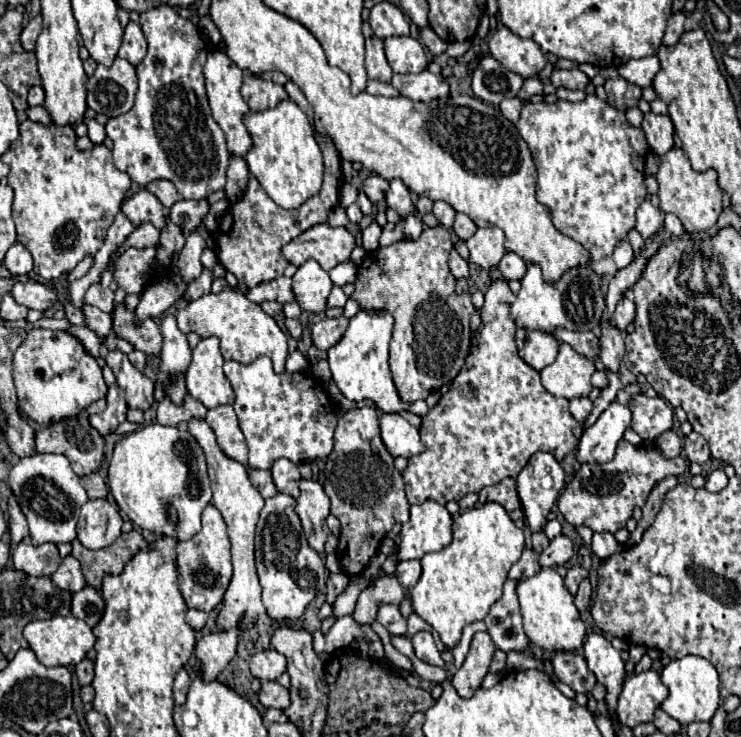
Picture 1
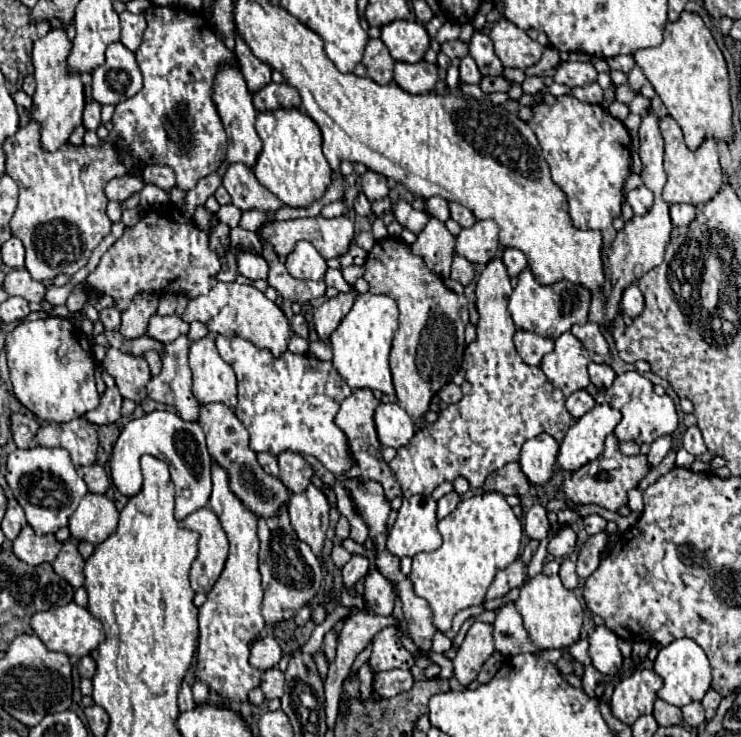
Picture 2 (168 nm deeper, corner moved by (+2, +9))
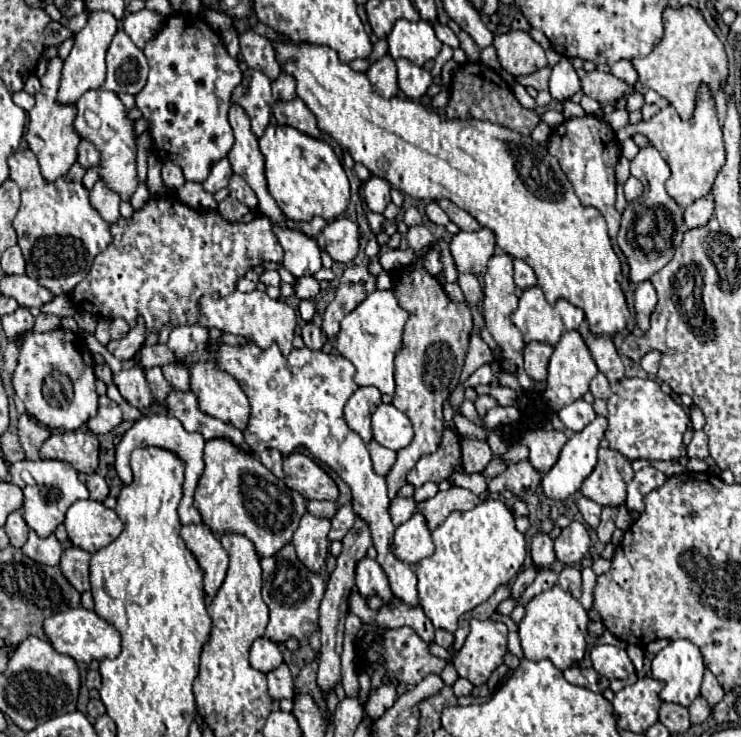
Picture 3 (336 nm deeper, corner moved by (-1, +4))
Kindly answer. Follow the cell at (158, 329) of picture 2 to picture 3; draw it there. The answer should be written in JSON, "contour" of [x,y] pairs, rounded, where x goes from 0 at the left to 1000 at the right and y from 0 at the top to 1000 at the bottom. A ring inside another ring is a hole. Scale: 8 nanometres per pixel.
{"contour":[[[238,442],[229,450],[227,472],[232,475],[235,486],[254,499],[265,491],[291,488],[297,502],[313,507],[321,516],[340,554],[337,575],[329,583],[329,594],[343,616],[351,616],[359,608],[372,608],[383,619],[389,619],[405,608],[413,608],[421,619],[445,632],[475,662],[478,695],[480,700],[494,706],[502,719],[502,733],[510,746],[507,760],[524,779],[529,803],[553,822],[567,820],[561,779],[553,773],[551,765],[534,760],[529,752],[529,727],[534,714],[529,711],[524,697],[526,678],[521,649],[510,646],[502,638],[494,600],[486,594],[486,589],[475,586],[475,581],[470,581],[464,570],[464,548],[483,529],[478,518],[478,494],[459,480],[437,480],[435,475],[418,475],[413,469],[405,475],[397,472],[389,483],[381,483],[372,467],[356,475],[340,464],[327,469],[297,467],[291,472],[281,464],[283,456],[275,442]]]}

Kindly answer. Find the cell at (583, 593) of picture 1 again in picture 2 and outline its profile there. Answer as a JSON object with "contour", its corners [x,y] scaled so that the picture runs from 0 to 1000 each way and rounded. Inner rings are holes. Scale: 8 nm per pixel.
{"contour":[[[808,723],[808,726],[800,726],[792,731],[792,737],[784,745],[781,758],[779,758],[779,780],[781,783],[792,786],[808,769],[811,745],[816,742],[816,737],[819,737],[819,723]]]}

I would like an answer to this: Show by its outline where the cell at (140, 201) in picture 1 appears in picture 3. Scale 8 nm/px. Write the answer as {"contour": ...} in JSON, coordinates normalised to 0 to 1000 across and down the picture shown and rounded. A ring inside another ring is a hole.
{"contour":[[[130,247],[127,255],[121,258],[121,277],[124,277],[124,280],[130,282],[130,288],[135,288],[135,293],[138,293],[140,299],[146,299],[148,304],[162,296],[162,288],[159,288],[162,266],[157,266],[157,261],[151,261],[140,247]]]}

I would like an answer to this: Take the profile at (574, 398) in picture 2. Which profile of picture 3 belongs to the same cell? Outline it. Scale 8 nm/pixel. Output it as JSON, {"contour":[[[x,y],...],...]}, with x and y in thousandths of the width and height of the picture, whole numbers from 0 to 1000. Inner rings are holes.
{"contour":[[[783,540],[783,543],[777,543],[777,545],[767,548],[767,551],[761,551],[761,554],[753,559],[753,567],[758,570],[758,575],[761,575],[767,583],[783,586],[791,575],[796,575],[796,573],[804,567],[804,562],[802,562],[802,556],[799,556],[799,548],[788,545],[788,543]]]}

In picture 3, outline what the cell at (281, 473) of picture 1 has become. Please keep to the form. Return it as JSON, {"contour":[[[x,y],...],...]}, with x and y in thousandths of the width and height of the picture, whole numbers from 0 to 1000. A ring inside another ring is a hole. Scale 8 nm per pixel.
{"contour":[[[405,613],[383,621],[383,643],[386,659],[405,668],[413,678],[456,678],[456,659],[445,643]]]}

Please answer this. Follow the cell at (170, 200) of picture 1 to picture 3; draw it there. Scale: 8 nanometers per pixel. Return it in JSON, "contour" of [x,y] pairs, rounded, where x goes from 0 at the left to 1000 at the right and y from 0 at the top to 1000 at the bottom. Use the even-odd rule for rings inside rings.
{"contour":[[[221,220],[219,225],[219,244],[221,250],[229,255],[229,258],[238,258],[243,252],[248,252],[248,236],[246,236],[246,228],[232,223],[232,220]]]}

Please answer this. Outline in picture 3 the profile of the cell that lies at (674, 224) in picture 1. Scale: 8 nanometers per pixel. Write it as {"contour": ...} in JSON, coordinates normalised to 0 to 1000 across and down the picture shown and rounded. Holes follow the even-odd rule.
{"contour":[[[945,269],[945,271],[939,271],[937,277],[931,277],[931,280],[923,285],[926,307],[928,307],[928,309],[942,309],[942,307],[955,304],[955,299],[961,296],[961,282],[964,282],[964,277],[961,277],[955,269]]]}

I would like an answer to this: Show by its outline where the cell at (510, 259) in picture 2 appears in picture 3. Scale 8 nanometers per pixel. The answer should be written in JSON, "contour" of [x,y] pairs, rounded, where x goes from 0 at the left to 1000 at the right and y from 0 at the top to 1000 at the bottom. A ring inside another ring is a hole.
{"contour":[[[694,353],[694,383],[702,393],[723,388],[723,372],[707,353]]]}

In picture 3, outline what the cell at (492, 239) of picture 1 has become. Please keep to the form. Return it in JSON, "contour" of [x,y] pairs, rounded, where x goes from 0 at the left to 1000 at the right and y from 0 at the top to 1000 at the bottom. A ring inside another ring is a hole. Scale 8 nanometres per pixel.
{"contour":[[[650,309],[645,315],[618,315],[607,326],[607,345],[613,350],[615,366],[621,372],[653,372],[656,358],[667,345],[667,318],[659,309]]]}

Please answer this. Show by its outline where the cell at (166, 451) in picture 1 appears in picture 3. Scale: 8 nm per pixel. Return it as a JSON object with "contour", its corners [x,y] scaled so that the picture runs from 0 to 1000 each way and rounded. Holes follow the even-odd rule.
{"contour":[[[208,562],[208,564],[192,564],[189,570],[181,573],[181,578],[165,592],[159,608],[157,608],[157,640],[165,649],[167,657],[178,654],[178,638],[175,638],[175,613],[181,608],[194,608],[194,605],[213,605],[213,608],[224,608],[238,613],[248,630],[251,630],[251,654],[248,654],[248,676],[243,681],[240,697],[243,697],[243,708],[251,711],[267,711],[270,708],[270,695],[262,689],[259,684],[259,673],[265,665],[265,654],[270,649],[270,643],[275,640],[275,624],[273,624],[273,611],[275,611],[275,594],[267,586],[251,586],[248,578],[243,575],[243,570],[238,570],[235,564],[227,562]]]}

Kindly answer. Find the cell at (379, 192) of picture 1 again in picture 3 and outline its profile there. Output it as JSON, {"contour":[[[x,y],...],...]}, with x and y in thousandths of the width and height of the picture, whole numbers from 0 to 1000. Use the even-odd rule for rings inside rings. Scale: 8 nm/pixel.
{"contour":[[[499,239],[491,250],[491,271],[502,288],[518,288],[526,277],[526,250],[518,242]]]}

